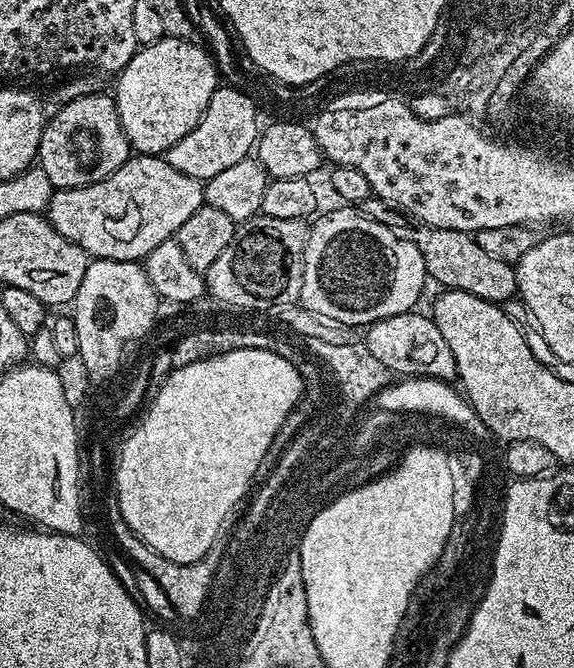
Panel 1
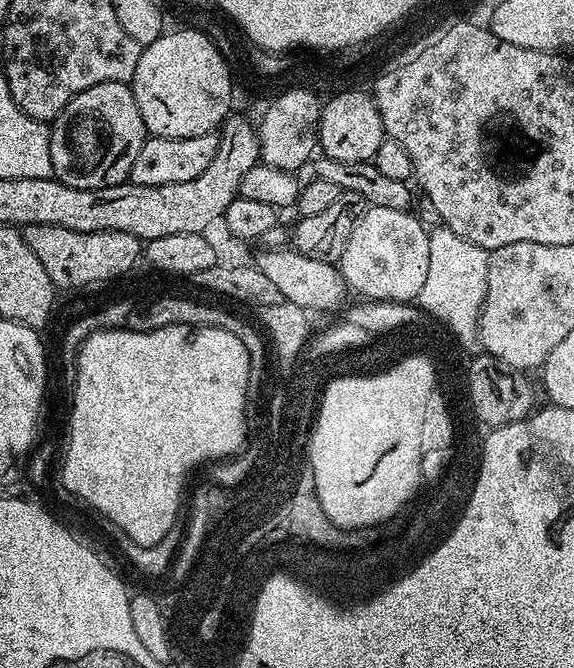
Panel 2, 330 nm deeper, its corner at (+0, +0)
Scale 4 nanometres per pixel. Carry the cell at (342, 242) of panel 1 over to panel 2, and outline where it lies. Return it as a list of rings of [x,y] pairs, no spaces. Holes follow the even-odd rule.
[[[369,207],[364,215],[356,221],[350,238],[342,250],[342,258],[338,265],[344,276],[345,285],[357,292],[365,301],[401,301],[412,302],[422,290],[422,282],[426,282],[426,266],[430,266],[429,229],[420,224],[419,218],[411,211],[403,208]]]

